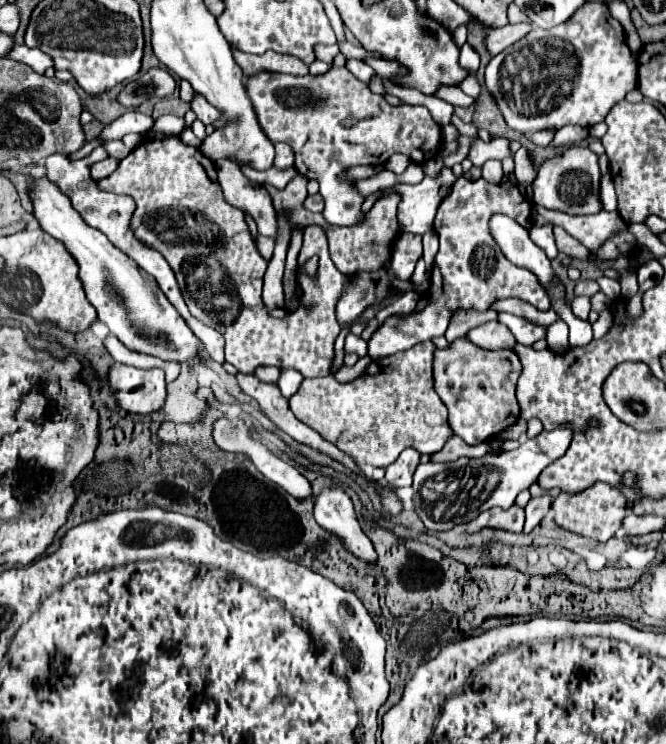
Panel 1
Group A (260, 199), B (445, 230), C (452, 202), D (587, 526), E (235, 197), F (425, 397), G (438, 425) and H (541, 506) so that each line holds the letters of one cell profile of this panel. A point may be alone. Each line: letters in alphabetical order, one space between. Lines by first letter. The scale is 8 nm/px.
A E
B C
D
F G
H

